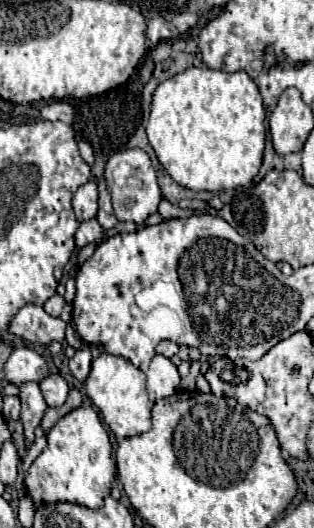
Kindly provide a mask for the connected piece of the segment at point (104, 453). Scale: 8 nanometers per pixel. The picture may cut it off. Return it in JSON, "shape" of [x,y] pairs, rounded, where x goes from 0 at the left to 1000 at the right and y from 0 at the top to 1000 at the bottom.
{"shape":[[[287,767],[229,775],[153,816],[146,831],[153,839],[140,854],[115,866],[83,900],[83,926],[108,945],[108,956],[223,949],[287,964],[325,960],[325,945],[357,926],[369,881],[357,873],[344,816],[331,813],[306,775]]]}

